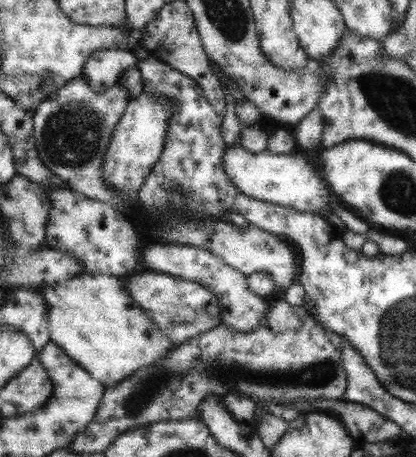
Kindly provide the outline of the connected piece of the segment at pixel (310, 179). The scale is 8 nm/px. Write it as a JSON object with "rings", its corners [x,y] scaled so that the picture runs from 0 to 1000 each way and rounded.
{"rings":[[[546,317],[534,352],[541,379],[591,429],[618,433],[675,453],[697,453],[724,466],[764,470],[796,462],[798,414],[762,379],[762,361],[724,333],[659,337],[642,330],[608,335],[575,317]]]}

